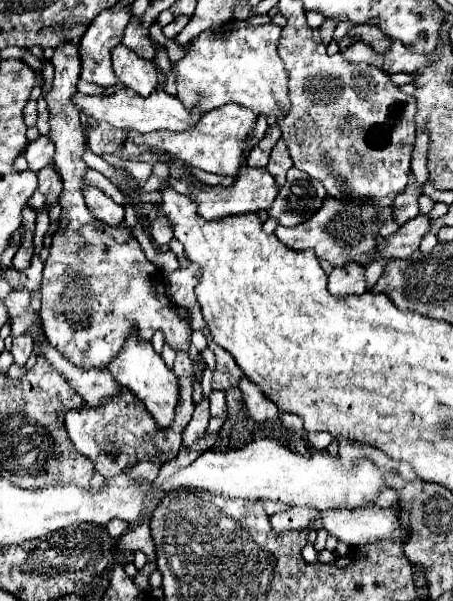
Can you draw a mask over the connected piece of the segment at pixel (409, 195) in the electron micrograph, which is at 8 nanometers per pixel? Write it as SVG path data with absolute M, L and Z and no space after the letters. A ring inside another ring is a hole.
M410 171L408 177L410 177L408 179L408 189L404 189L404 193L398 193L396 201L392 203L392 217L396 217L398 225L404 225L408 219L420 215L418 197L422 195L422 189L420 189L412 171Z

